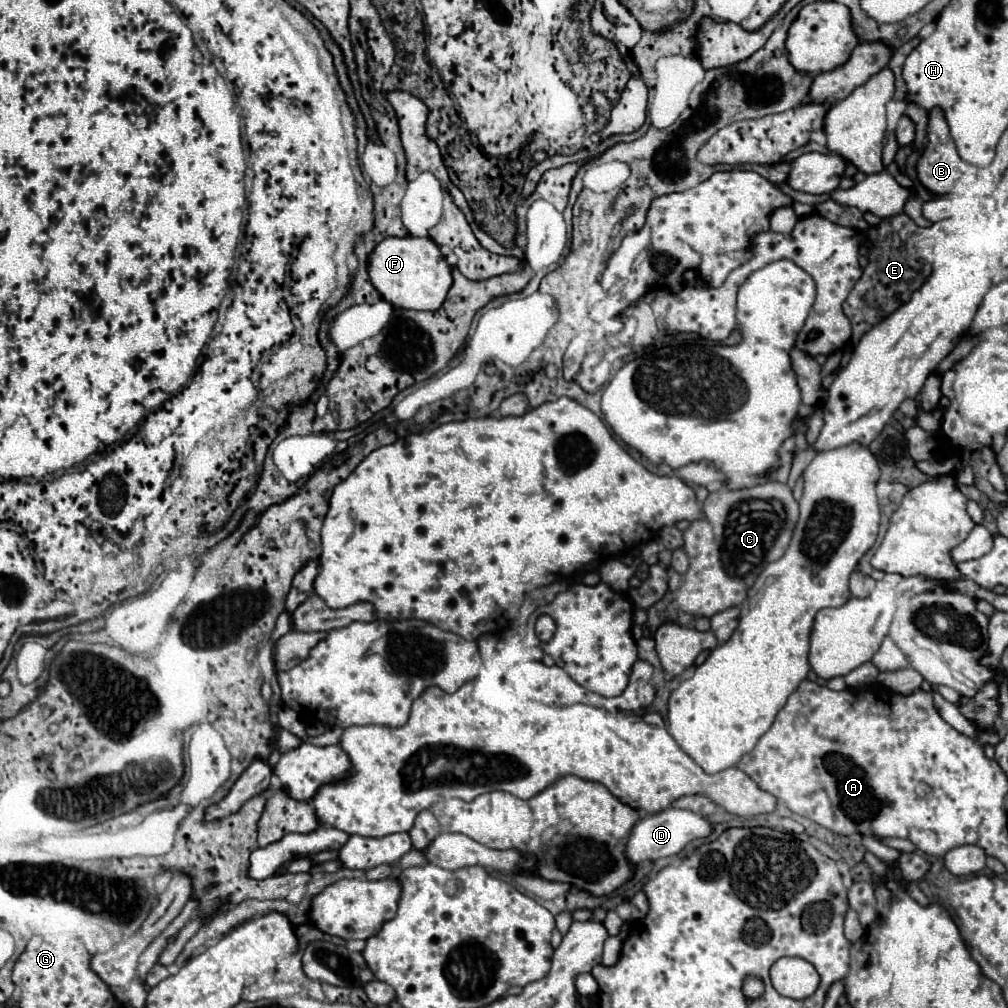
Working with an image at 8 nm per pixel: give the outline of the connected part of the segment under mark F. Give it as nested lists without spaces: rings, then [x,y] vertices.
[[[385,238],[369,256],[369,276],[381,296],[395,308],[439,310],[453,286],[451,266],[431,238]]]

